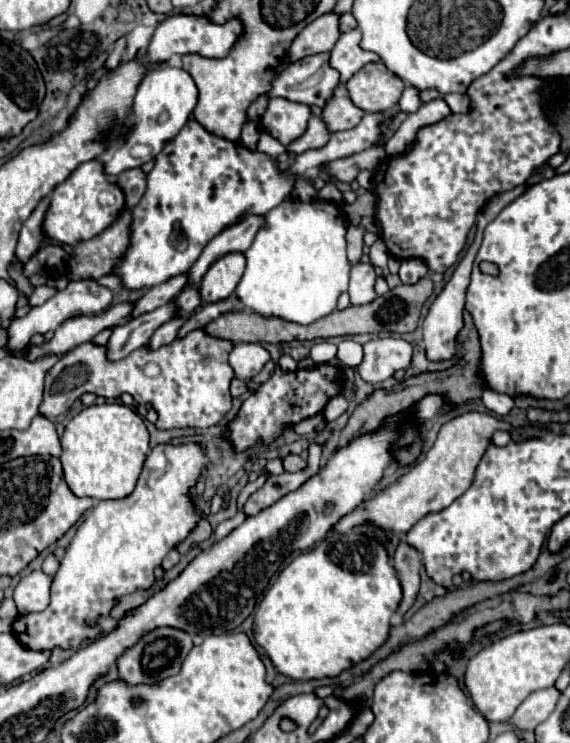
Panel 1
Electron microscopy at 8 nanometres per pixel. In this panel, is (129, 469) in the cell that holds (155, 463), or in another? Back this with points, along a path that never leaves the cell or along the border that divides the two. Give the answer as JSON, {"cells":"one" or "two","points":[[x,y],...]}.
{"cells":"two","points":[[96,502],[117,500],[132,494],[151,449]]}

